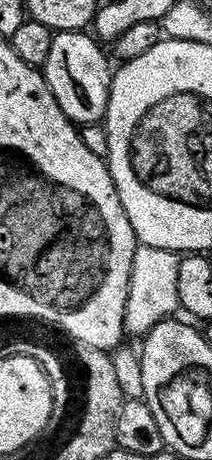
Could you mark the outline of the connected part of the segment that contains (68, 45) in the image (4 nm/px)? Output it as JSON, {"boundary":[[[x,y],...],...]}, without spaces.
{"boundary":[[[71,29],[65,33],[53,32],[50,43],[50,56],[42,67],[42,72],[54,99],[58,99],[58,107],[77,126],[94,125],[104,120],[104,112],[108,110],[110,87],[112,86],[113,66],[108,66],[109,54],[103,53],[101,42],[91,32]]]}

